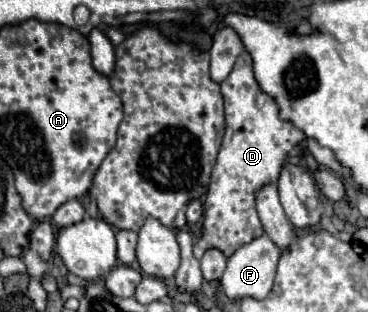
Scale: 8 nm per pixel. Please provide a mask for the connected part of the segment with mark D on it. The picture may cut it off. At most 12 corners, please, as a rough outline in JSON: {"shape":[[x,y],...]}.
{"shape":[[247,52],[221,82],[227,130],[193,248],[263,234],[255,192],[305,138]]}

